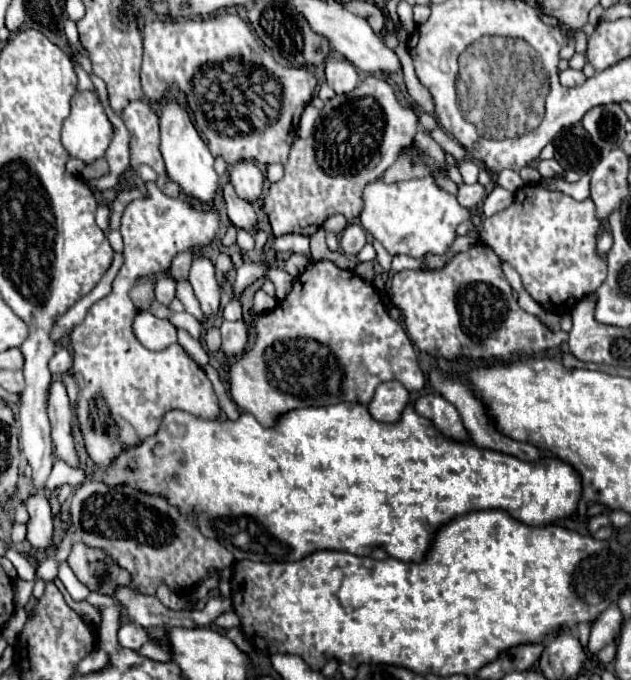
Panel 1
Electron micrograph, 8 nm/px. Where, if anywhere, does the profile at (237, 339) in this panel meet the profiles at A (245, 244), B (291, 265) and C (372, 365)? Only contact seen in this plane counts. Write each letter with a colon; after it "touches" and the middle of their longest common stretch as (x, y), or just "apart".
A: apart
B: apart
C: touches (241, 354)

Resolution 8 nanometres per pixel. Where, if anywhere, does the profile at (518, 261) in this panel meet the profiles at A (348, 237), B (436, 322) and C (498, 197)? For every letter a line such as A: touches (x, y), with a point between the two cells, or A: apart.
A: apart
B: touches (492, 249)
C: touches (500, 210)

